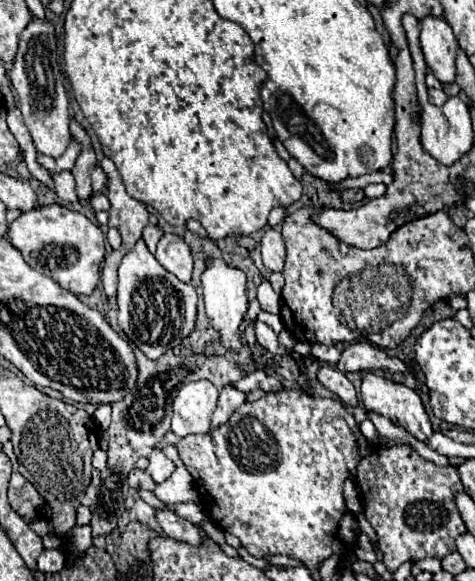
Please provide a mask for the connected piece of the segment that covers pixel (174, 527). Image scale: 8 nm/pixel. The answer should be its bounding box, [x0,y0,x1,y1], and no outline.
[156,509,200,545]

